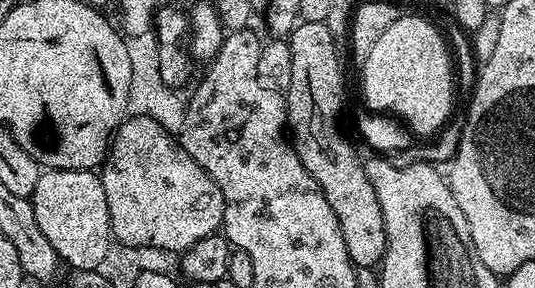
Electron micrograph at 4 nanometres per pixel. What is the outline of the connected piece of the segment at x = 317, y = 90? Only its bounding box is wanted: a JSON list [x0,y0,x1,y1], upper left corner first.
[285,22,387,268]

